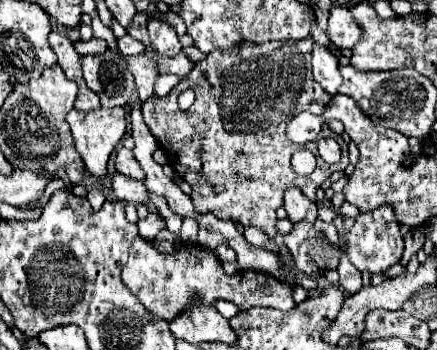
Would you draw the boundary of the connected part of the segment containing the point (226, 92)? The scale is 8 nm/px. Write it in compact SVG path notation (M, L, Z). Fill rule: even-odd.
M304 38L300 42L292 40L278 40L278 42L264 42L264 44L242 44L238 50L212 50L202 62L198 62L188 78L184 78L180 84L176 84L166 98L152 96L142 106L144 122L148 124L150 132L158 138L162 150L168 156L168 162L178 172L180 178L184 178L192 186L192 202L198 212L212 212L216 218L222 220L238 220L242 226L256 226L262 232L266 232L270 238L276 236L276 222L274 212L284 204L284 192L288 188L300 188L306 192L306 196L312 202L316 200L316 190L322 186L322 182L334 172L344 170L348 162L348 144L342 140L340 134L334 134L326 124L322 126L320 138L328 136L334 138L342 148L342 158L336 164L326 164L318 156L318 146L296 146L286 138L286 124L302 110L308 110L316 116L324 114L324 108L328 106L328 92L320 88L320 84L314 80L310 62L312 62L312 48L314 40ZM186 88L192 88L196 92L196 102L192 108L182 110L176 102L178 94ZM296 150L310 150L316 156L316 170L308 176L300 176L292 170L292 156Z

